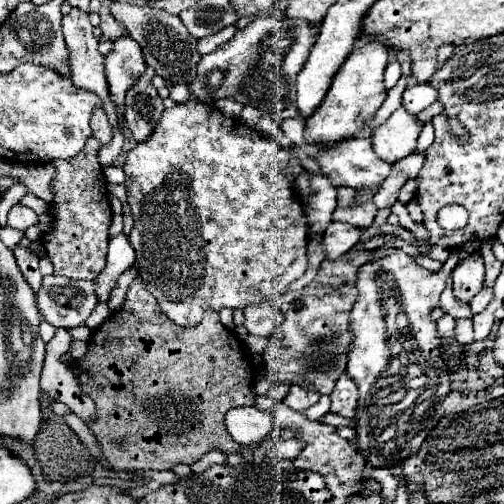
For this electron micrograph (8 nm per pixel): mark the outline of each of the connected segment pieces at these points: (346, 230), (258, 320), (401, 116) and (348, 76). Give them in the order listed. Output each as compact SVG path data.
M332 222L324 234L324 250L330 260L344 256L360 240L360 228L348 222Z
M258 304L252 308L248 306L244 310L244 316L244 326L252 336L270 336L276 330L276 326L284 320L280 314L276 314L272 304Z
M398 108L372 134L372 142L376 142L376 152L390 164L406 158L414 152L422 126L424 124L416 118L416 114L408 112L406 108Z
M362 42L342 64L338 74L334 76L334 82L324 96L322 104L316 108L316 112L306 120L306 134L304 140L308 144L318 146L334 146L342 140L356 138L360 130L366 128L366 124L374 118L376 110L382 106L388 90L384 86L384 68L388 66L388 50L384 50L378 42Z

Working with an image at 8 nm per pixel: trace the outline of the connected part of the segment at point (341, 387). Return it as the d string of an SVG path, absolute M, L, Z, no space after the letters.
M342 374L334 386L334 392L330 394L330 400L332 400L332 408L330 408L332 414L344 416L344 418L354 418L356 406L358 406L356 384L346 374Z

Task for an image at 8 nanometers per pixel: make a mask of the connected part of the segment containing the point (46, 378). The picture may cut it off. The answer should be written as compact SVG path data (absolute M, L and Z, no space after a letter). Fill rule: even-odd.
M58 328L56 336L46 344L46 360L42 368L40 388L58 402L64 402L84 422L92 422L96 420L92 398L80 392L80 384L74 372L68 364L62 362L62 356L70 352L70 344L72 336L64 328Z

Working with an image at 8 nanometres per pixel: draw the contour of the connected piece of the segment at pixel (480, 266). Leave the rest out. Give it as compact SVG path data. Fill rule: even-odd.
M480 252L464 254L460 264L452 272L454 294L462 302L470 302L482 290L484 284L484 258Z

